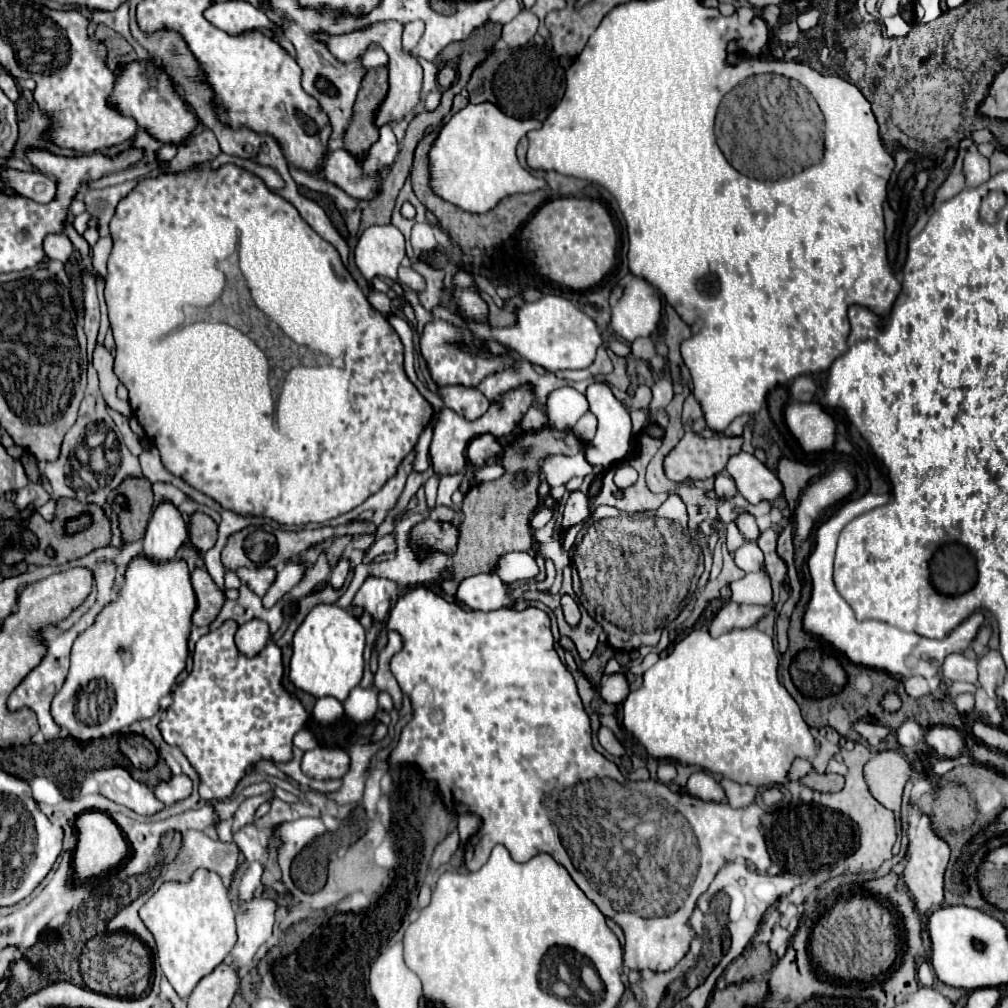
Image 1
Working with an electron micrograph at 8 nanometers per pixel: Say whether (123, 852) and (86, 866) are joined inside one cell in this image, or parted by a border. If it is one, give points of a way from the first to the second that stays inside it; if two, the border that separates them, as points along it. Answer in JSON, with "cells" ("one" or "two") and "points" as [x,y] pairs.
{"cells":"one","points":[[102,853]]}

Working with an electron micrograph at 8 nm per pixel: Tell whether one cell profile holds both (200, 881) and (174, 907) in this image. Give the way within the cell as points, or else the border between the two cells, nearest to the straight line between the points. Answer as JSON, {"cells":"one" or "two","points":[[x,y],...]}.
{"cells":"one","points":[[183,890]]}

